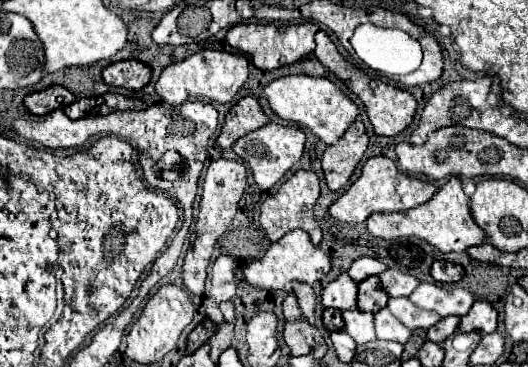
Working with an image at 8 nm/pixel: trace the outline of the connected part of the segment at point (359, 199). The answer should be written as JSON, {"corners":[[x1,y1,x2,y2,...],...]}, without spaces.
{"corners":[[371,157,363,165,361,177,329,207,333,219,343,223,365,223,371,213,393,213,393,211,407,211,413,209,433,197,437,187,429,181,421,181,417,177,405,175,397,169,397,165,389,157]]}

